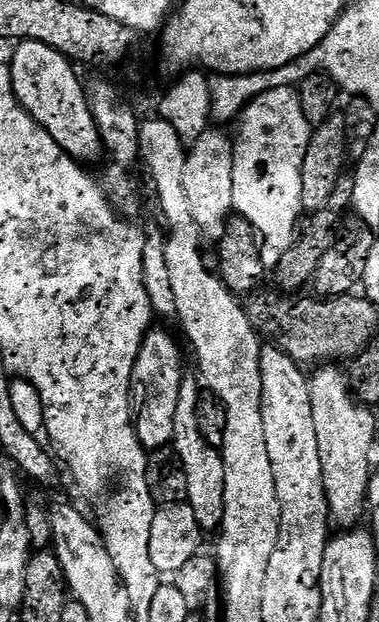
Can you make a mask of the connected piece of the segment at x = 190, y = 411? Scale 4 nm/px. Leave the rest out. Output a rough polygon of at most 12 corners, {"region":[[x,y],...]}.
{"region":[[178,383],[173,449],[200,530],[225,512],[223,455],[197,428],[201,393]]}

